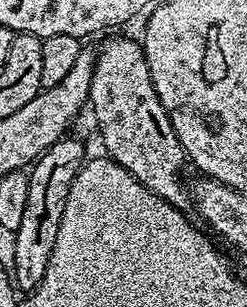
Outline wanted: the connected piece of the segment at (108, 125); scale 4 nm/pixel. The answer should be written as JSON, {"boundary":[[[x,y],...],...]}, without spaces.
{"boundary":[[[138,42],[107,43],[98,48],[89,85],[89,107],[95,110],[99,135],[109,158],[133,173],[133,177],[157,193],[157,197],[169,201],[169,205],[186,208],[189,187],[186,182],[183,184],[183,146],[181,141],[177,141],[177,133],[173,133],[173,125],[165,105],[161,105],[161,97],[157,97],[157,89],[149,73],[149,61]]]}

